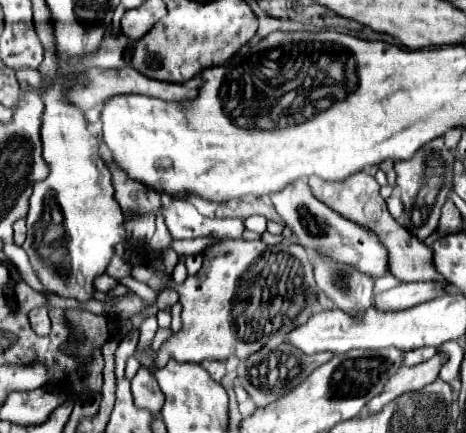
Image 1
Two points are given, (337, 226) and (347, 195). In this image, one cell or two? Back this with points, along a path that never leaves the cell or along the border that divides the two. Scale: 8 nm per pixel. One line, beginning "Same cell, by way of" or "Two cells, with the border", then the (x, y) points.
Two cells, with the border (307, 180), (314, 196), (318, 200), (332, 208), (334, 212), (338, 212), (340, 216), (371, 230), (387, 250)

